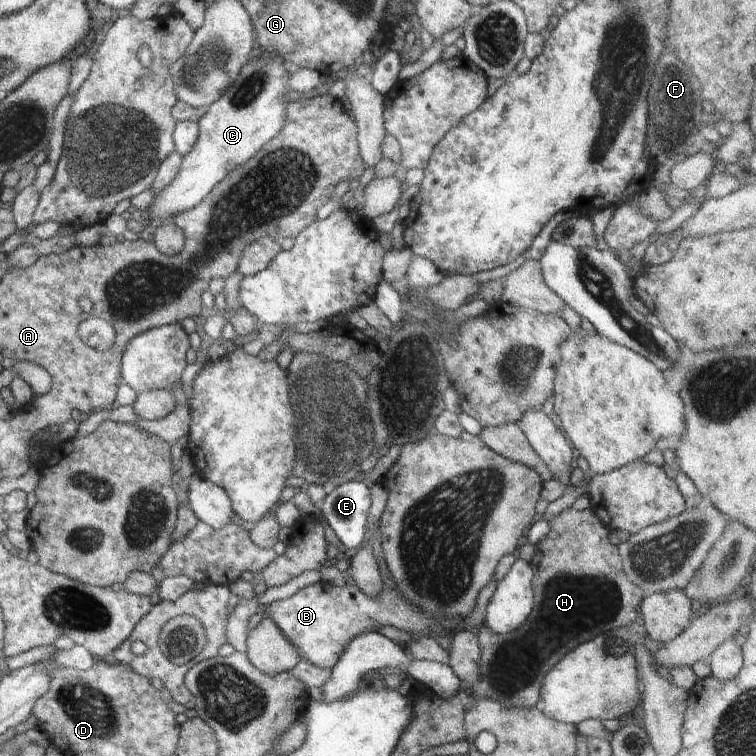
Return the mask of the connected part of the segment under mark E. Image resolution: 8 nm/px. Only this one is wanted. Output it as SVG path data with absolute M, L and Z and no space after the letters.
M348 481L328 488L320 506L321 515L338 536L342 548L358 548L366 542L370 489L363 481Z

